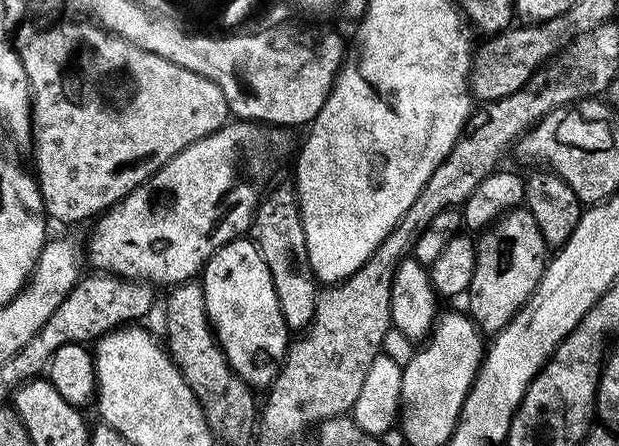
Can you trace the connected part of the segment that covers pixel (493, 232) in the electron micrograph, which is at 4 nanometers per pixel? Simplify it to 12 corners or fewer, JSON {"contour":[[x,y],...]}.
{"contour":[[532,212],[477,235],[468,313],[499,334],[534,295],[548,247]]}

